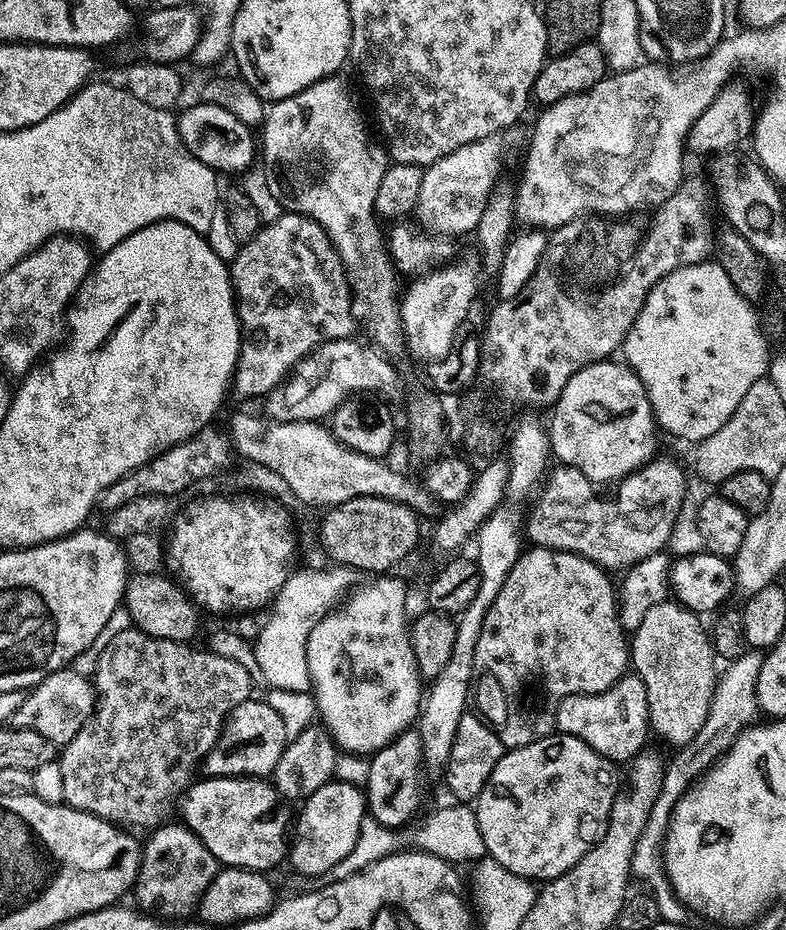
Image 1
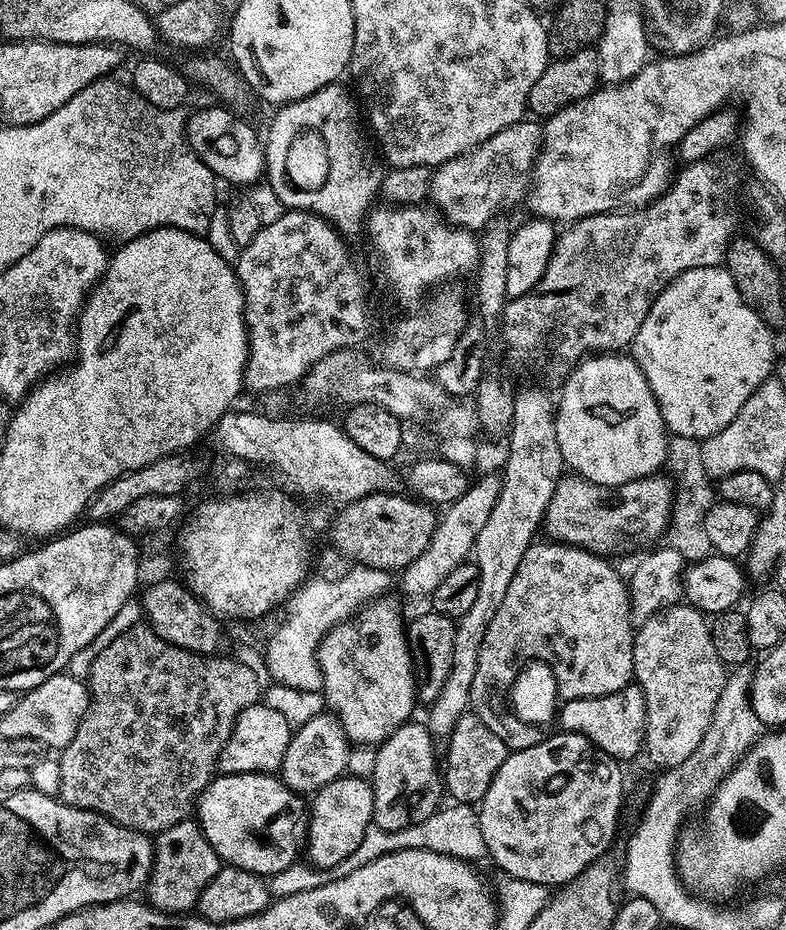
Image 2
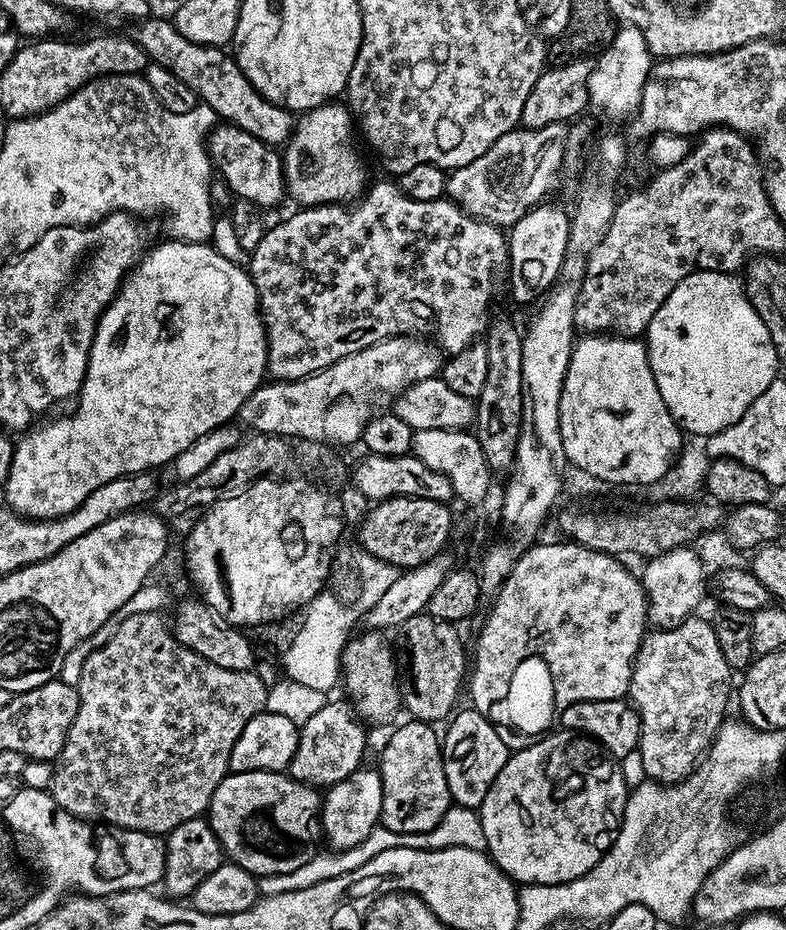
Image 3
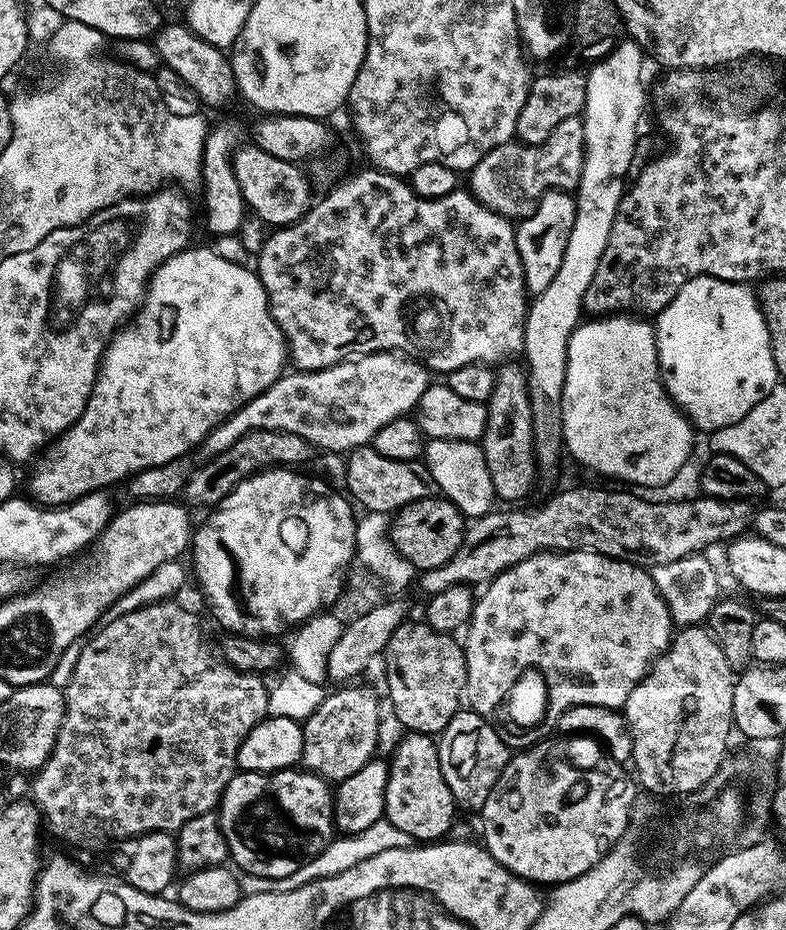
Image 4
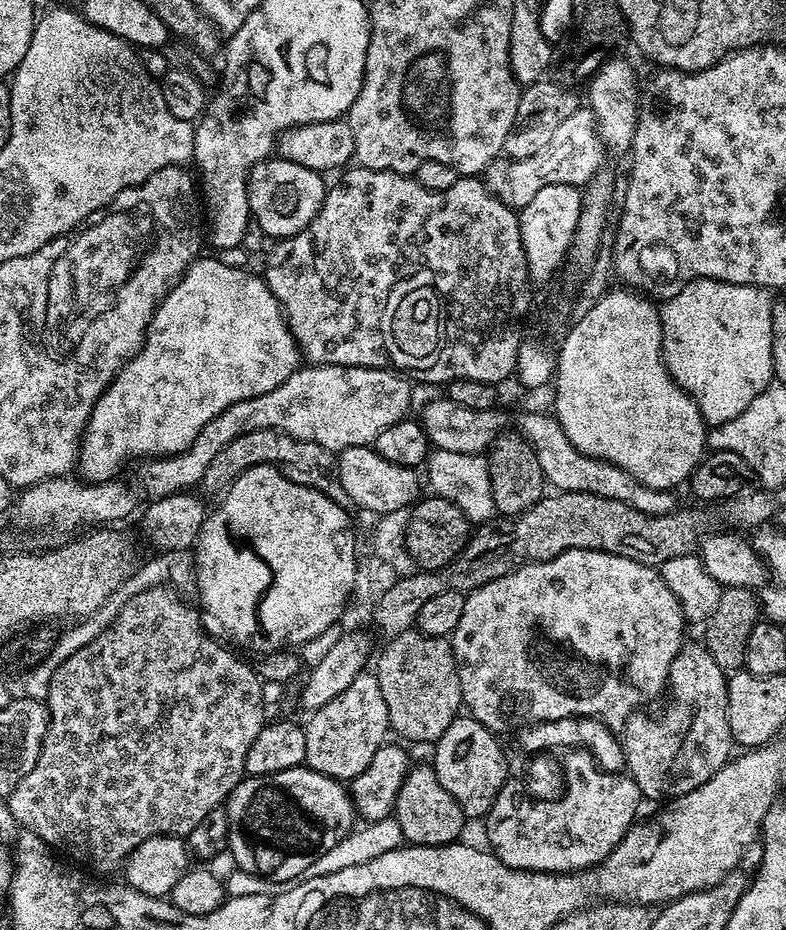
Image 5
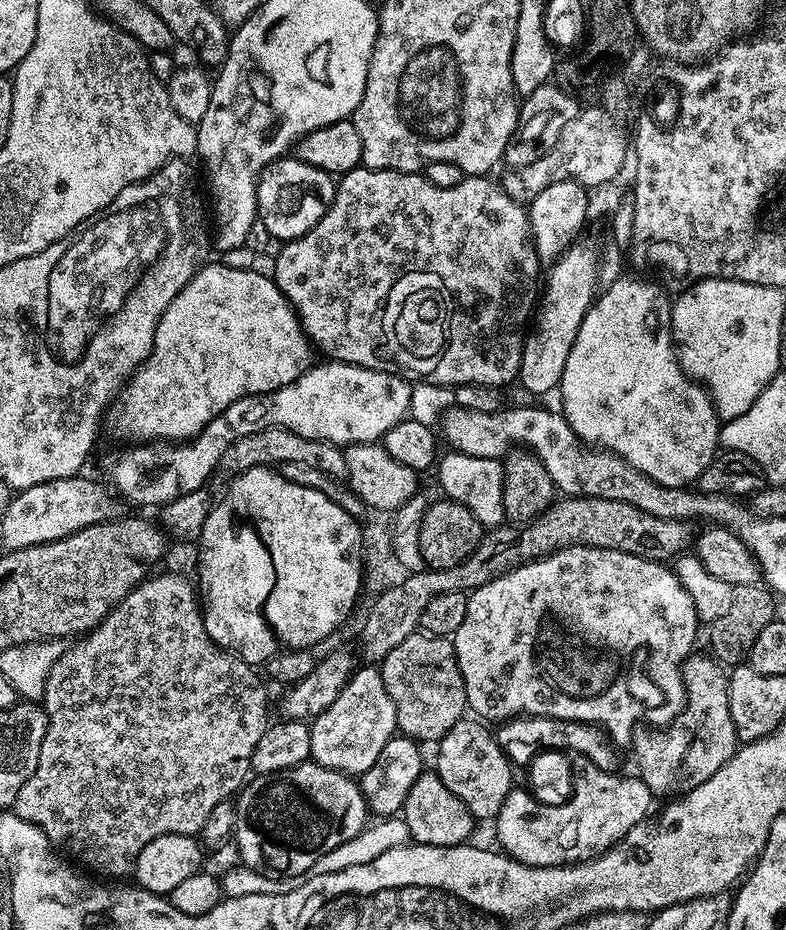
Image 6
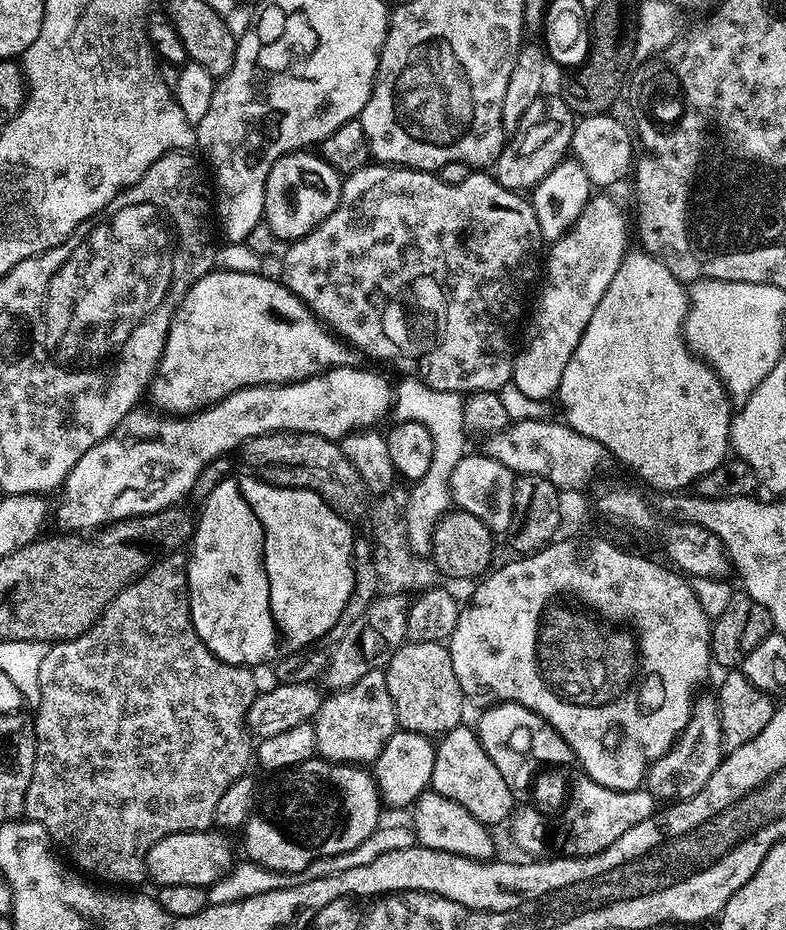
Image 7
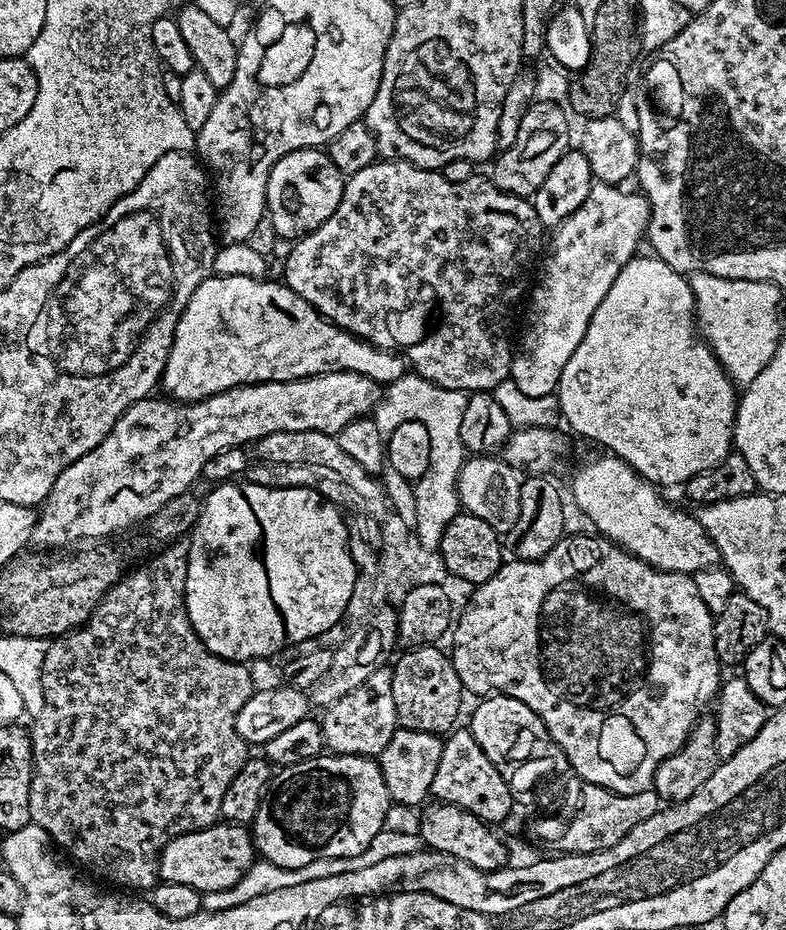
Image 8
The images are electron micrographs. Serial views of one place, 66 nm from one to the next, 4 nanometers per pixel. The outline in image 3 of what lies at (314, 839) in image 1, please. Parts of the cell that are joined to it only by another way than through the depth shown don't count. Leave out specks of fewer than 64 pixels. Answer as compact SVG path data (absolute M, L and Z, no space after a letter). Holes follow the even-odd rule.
M375 767L366 768L342 778L342 782L327 785L323 793L320 806L320 831L323 843L333 852L350 850L358 846L358 842L365 840L380 824L382 780Z

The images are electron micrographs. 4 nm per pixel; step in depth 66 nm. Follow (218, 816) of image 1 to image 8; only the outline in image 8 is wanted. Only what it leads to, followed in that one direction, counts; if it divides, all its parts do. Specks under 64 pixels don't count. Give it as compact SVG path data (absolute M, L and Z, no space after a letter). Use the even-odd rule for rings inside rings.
M321 754L289 768L280 768L273 775L250 831L257 853L274 866L298 868L315 859L357 856L374 842L374 834L383 832L390 801L379 763L370 756L337 756Z

